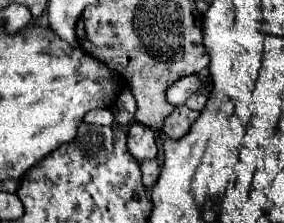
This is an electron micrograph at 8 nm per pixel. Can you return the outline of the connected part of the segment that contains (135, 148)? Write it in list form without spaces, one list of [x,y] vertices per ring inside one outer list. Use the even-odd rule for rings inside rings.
[[[132,123],[128,129],[128,151],[140,163],[146,159],[156,159],[158,157],[158,145],[156,145],[154,131],[148,129],[146,125]]]

